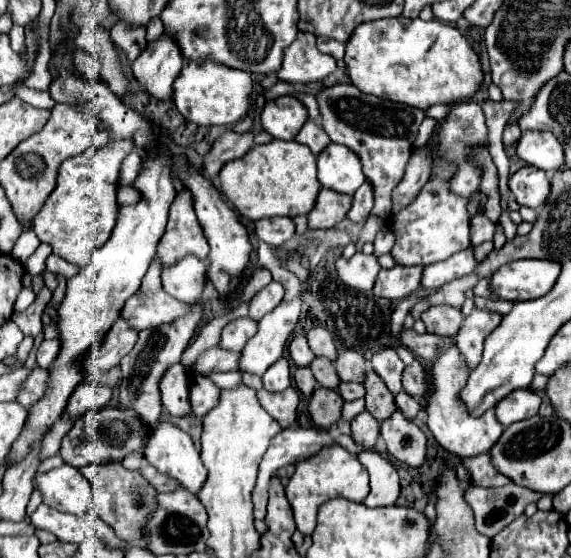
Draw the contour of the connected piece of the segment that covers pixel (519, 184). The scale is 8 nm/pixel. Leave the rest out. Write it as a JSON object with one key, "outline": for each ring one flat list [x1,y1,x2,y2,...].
{"outline":[[525,165,509,177,509,189,519,205,539,209,549,195,549,179,545,171]]}

